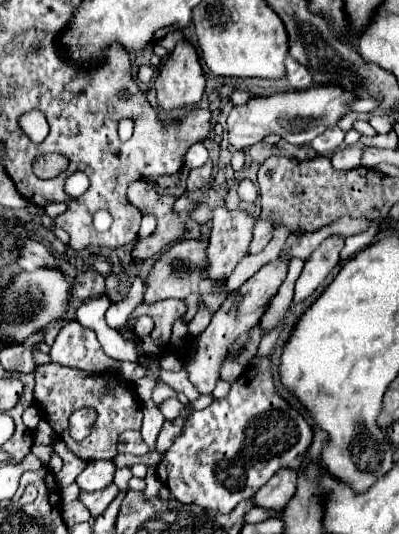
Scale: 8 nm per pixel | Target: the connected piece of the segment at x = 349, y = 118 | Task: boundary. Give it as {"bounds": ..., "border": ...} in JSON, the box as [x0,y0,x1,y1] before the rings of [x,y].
{"bounds":[338,112,371,133],"border":[[[349,112],[349,114],[345,114],[345,116],[341,118],[338,127],[341,128],[346,133],[353,128],[353,125],[356,121],[361,120],[369,122],[370,118],[371,113]]]}

